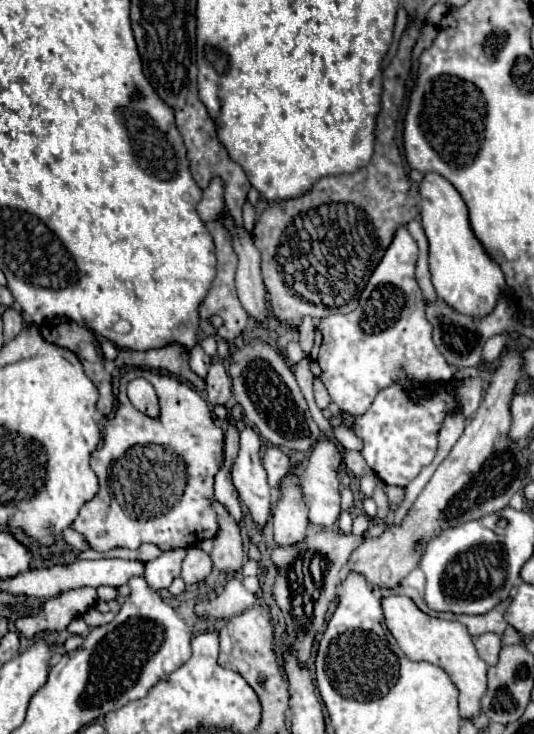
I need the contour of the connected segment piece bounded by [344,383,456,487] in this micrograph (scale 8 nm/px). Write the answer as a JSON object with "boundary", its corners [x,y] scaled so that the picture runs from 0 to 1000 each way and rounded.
{"boundary":[[[809,522],[805,530],[813,533],[809,541],[798,544],[768,544],[760,535],[757,525],[734,525],[727,530],[719,530],[715,535],[708,535],[708,541],[700,544],[697,554],[670,571],[659,565],[644,565],[659,571],[659,587],[682,601],[682,612],[678,620],[685,625],[685,631],[700,639],[700,644],[723,658],[723,661],[742,661],[742,663],[760,663],[783,644],[790,636],[805,634],[805,628],[813,625],[816,609],[820,609],[820,584],[824,576],[831,574],[831,568],[839,563],[846,563],[854,557],[854,544],[846,538],[846,525],[843,522]]]}

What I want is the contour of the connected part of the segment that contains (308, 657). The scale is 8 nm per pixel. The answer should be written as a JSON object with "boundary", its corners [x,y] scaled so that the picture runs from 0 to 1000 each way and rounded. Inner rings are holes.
{"boundary":[[[596,723],[596,726],[569,732],[562,740],[509,748],[509,767],[517,770],[509,813],[532,838],[536,879],[566,911],[584,911],[584,881],[610,851],[614,827],[633,813],[633,794],[640,789],[640,775],[655,759],[655,753],[674,743],[674,737],[678,734],[659,726],[644,729],[637,723]],[[581,805],[592,808],[581,813],[588,819],[588,838],[581,843],[581,851],[562,857],[562,854],[554,854],[554,849],[547,843],[547,822]]]}

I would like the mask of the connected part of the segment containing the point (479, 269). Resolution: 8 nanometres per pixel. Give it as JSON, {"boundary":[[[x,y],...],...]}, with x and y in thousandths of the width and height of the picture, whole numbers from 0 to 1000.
{"boundary":[[[820,236],[794,238],[794,247],[787,249],[787,268],[790,309],[805,331],[805,375],[820,405],[850,424],[884,435],[918,429],[944,391],[944,372],[891,326],[876,298],[873,277],[850,252]]]}

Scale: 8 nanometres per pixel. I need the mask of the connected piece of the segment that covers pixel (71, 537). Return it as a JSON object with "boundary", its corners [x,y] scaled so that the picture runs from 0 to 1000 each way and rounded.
{"boundary":[[[124,721],[120,734],[124,734],[139,748],[146,748],[146,751],[161,751],[161,748],[165,748],[165,740],[161,740],[157,729],[150,729],[150,726],[139,723],[139,721]]]}

